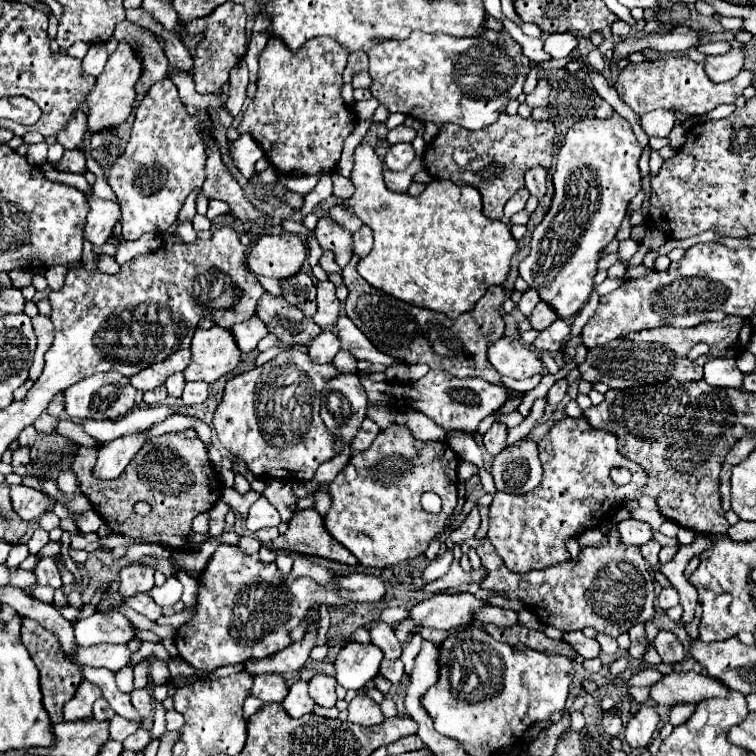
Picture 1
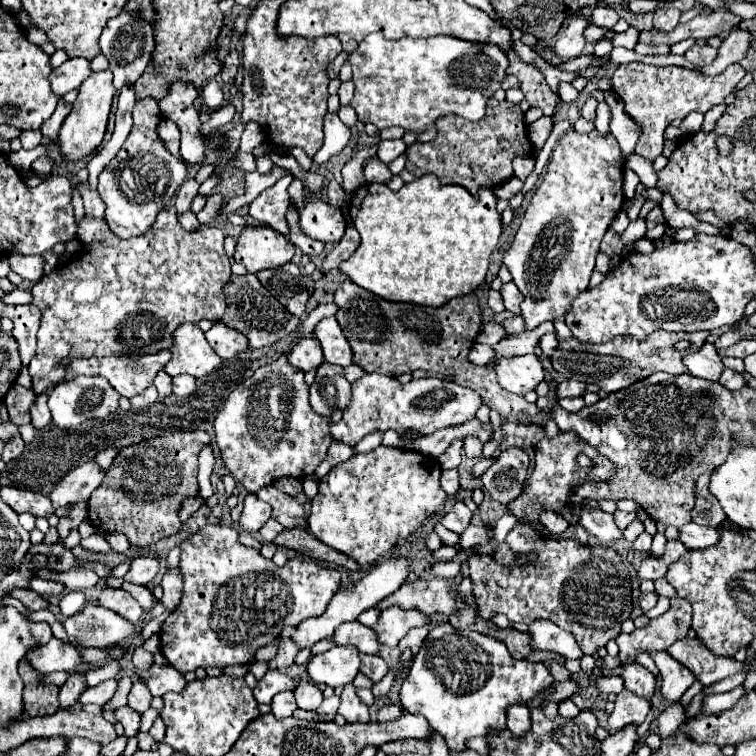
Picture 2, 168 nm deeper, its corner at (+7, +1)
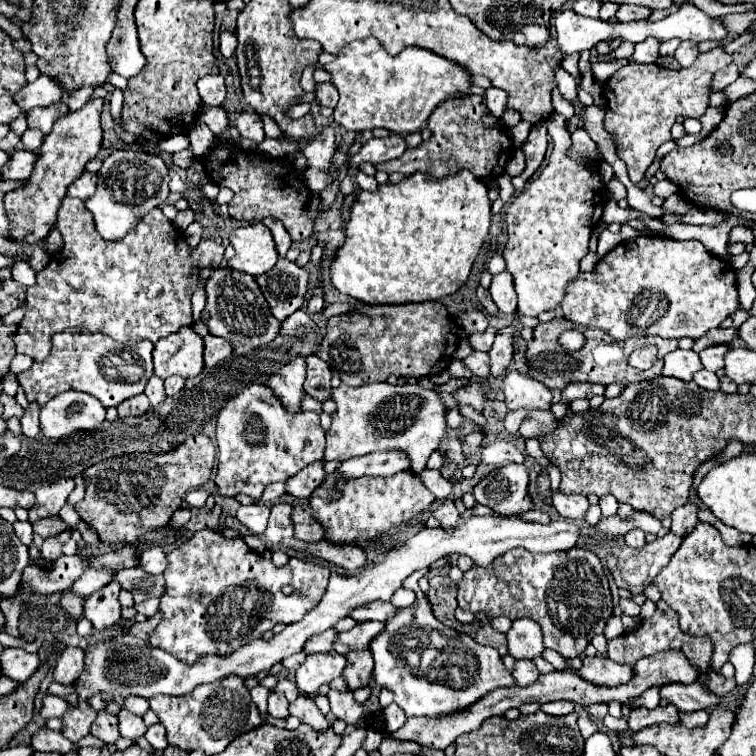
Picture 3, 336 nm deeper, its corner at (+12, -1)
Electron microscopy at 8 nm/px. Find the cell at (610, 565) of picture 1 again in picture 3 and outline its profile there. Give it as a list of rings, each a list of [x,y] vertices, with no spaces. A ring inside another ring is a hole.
[[[512,548],[512,552],[506,552],[498,556],[492,564],[486,568],[472,566],[468,572],[464,572],[464,578],[458,582],[458,606],[462,610],[470,612],[482,612],[484,616],[506,616],[510,620],[518,618],[532,618],[542,626],[546,648],[560,652],[566,658],[578,658],[590,640],[596,634],[602,634],[606,628],[606,620],[614,614],[612,594],[608,586],[608,576],[602,566],[602,560],[586,550],[586,548],[570,548],[568,552],[548,552],[548,554],[534,554],[526,552],[526,548]]]

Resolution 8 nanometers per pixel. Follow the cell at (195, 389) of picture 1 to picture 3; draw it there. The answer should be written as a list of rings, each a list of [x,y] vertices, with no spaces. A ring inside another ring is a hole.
[[[170,376],[170,378],[164,380],[164,386],[166,386],[166,394],[168,394],[168,396],[174,396],[174,394],[178,394],[178,392],[184,388],[184,378],[180,378],[180,376]]]

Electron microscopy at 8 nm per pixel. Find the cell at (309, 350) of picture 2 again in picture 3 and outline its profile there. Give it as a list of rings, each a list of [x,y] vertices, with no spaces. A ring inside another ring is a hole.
[[[296,356],[278,374],[274,374],[268,380],[268,386],[274,390],[274,394],[280,398],[280,402],[290,412],[298,412],[300,410],[302,384],[304,384],[304,358],[306,356]]]

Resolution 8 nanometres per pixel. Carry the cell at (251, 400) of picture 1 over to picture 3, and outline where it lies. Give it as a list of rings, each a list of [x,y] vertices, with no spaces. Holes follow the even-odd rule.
[[[252,384],[238,396],[230,398],[218,414],[216,446],[218,446],[218,472],[216,486],[222,496],[248,494],[260,498],[264,488],[278,480],[296,476],[308,464],[324,458],[326,434],[320,426],[316,412],[288,412],[270,388],[264,384]]]

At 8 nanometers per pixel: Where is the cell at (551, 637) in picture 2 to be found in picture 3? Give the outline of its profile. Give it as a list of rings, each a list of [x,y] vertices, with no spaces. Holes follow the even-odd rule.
[[[520,618],[512,624],[512,628],[506,634],[508,638],[508,654],[516,660],[520,658],[536,658],[542,656],[544,648],[544,636],[540,624],[532,618]]]

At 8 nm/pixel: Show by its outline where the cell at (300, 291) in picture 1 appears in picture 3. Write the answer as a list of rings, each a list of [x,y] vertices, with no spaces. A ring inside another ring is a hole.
[[[280,258],[276,266],[260,274],[256,278],[266,302],[270,304],[272,314],[284,322],[292,312],[302,308],[306,284],[308,284],[308,272],[294,262],[288,262],[286,258]]]

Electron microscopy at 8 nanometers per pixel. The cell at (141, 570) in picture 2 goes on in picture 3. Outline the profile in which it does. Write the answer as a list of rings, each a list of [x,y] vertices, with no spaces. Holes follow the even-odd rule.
[[[154,546],[150,550],[146,550],[142,556],[140,556],[140,568],[146,572],[146,574],[162,574],[166,570],[168,562],[166,562],[166,556],[164,556],[164,550],[160,546]]]

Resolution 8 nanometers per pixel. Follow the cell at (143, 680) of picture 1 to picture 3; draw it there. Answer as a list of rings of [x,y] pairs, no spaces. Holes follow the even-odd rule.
[[[108,700],[106,708],[98,712],[98,718],[92,724],[92,736],[100,738],[100,740],[118,740],[120,732],[118,732],[118,712],[122,708],[114,702]]]

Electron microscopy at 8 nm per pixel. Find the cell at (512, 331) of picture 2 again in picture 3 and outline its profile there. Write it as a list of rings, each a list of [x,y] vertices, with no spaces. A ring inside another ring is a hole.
[[[488,326],[484,332],[478,332],[478,334],[468,336],[468,340],[470,340],[470,344],[472,344],[474,350],[484,350],[484,352],[488,352],[488,348],[492,346],[496,334],[498,334],[498,330],[496,330],[494,326]]]

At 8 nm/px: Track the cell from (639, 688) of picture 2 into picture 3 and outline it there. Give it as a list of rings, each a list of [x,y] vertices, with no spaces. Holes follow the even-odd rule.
[[[604,656],[584,658],[584,666],[578,670],[578,674],[592,684],[608,688],[616,684],[628,684],[628,680],[632,680],[632,668],[628,664],[616,664]]]

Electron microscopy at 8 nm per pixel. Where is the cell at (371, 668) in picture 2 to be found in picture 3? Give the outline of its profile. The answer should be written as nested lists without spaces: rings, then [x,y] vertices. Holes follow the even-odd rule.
[[[348,652],[346,654],[346,668],[344,668],[344,678],[348,680],[350,690],[364,688],[370,678],[372,678],[372,654],[370,652]]]

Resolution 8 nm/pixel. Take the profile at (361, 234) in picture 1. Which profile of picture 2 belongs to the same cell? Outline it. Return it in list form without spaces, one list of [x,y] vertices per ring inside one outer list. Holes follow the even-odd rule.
[[[349,224],[343,238],[333,246],[331,252],[327,252],[327,256],[323,260],[323,266],[321,266],[321,272],[327,274],[329,270],[337,268],[343,260],[347,260],[357,250],[357,246],[359,246],[359,234],[357,234],[355,226]]]

